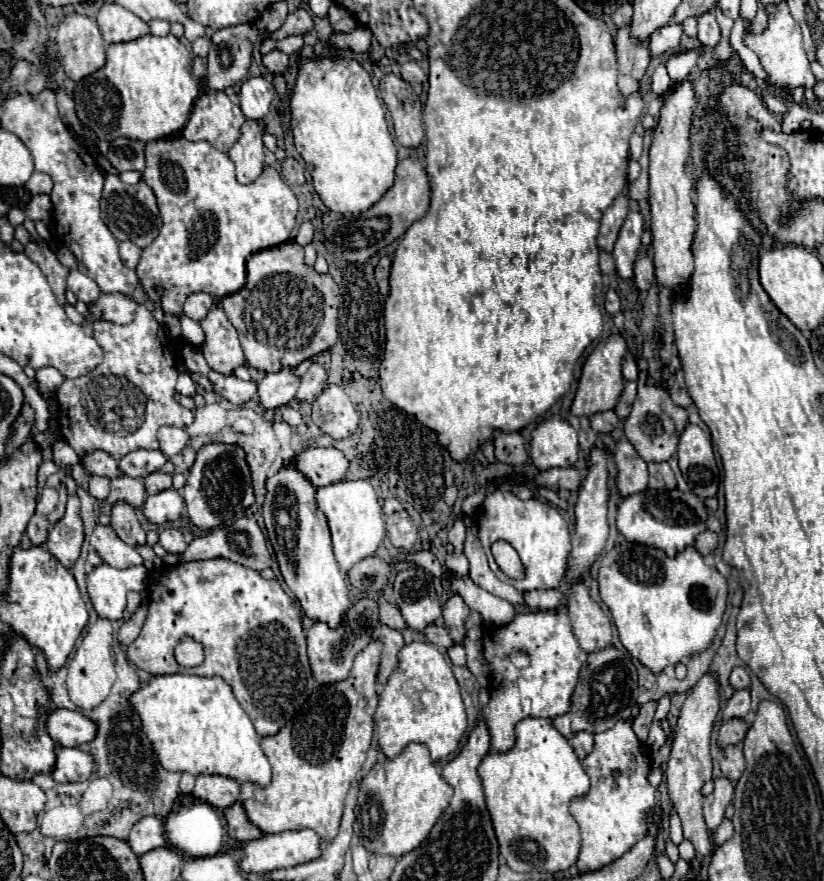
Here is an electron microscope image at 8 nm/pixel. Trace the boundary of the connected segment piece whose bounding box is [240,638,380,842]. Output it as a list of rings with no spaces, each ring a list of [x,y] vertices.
[[[376,638],[356,656],[354,668],[346,680],[318,686],[294,720],[278,734],[262,738],[262,750],[272,766],[272,782],[266,788],[242,784],[240,792],[248,818],[262,832],[312,828],[318,836],[324,836],[324,842],[336,836],[344,798],[352,782],[360,776],[366,762],[366,750],[374,738],[372,712],[378,704],[378,662],[380,640]]]

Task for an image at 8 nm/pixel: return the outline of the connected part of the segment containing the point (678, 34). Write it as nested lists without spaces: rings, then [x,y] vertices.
[[[668,24],[658,28],[650,40],[648,40],[648,48],[650,48],[650,56],[662,56],[668,48],[678,48],[680,46],[680,38],[682,38],[682,26],[680,24]]]

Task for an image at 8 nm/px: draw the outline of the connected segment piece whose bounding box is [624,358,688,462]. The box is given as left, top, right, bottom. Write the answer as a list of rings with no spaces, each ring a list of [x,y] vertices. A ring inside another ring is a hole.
[[[638,358],[638,396],[634,400],[630,416],[624,420],[624,434],[646,462],[664,462],[676,452],[678,436],[688,424],[688,412],[676,406],[666,390],[648,384],[646,374],[648,362],[644,358]]]

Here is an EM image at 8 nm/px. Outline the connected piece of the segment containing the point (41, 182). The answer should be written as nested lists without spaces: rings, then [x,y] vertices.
[[[34,172],[30,176],[30,180],[26,182],[26,188],[30,190],[30,194],[50,194],[50,190],[52,190],[52,178],[48,174]]]

